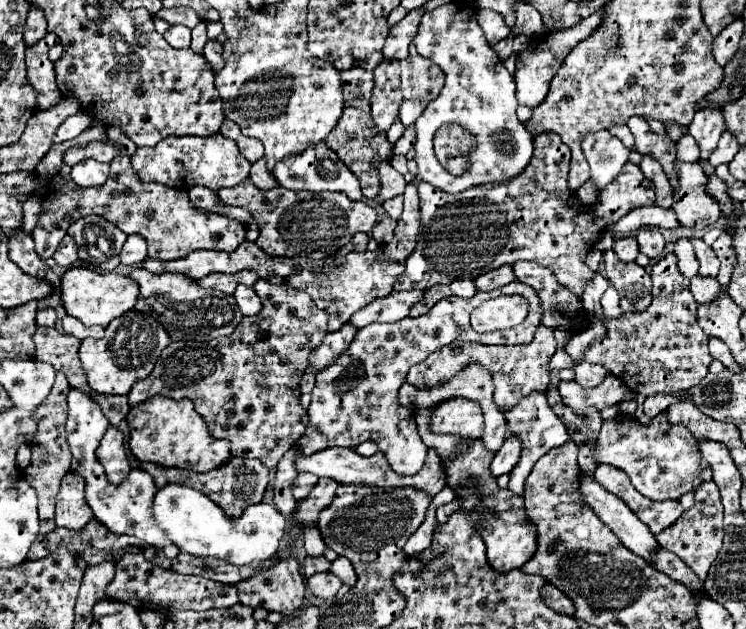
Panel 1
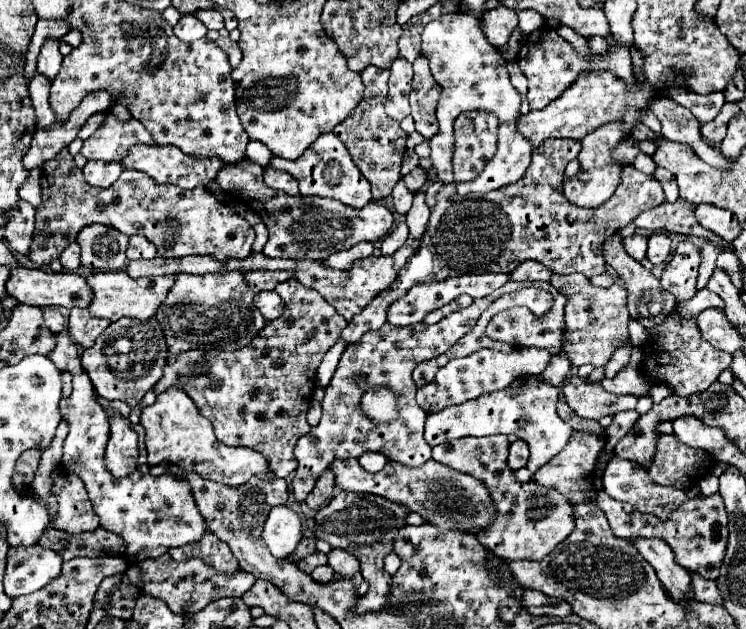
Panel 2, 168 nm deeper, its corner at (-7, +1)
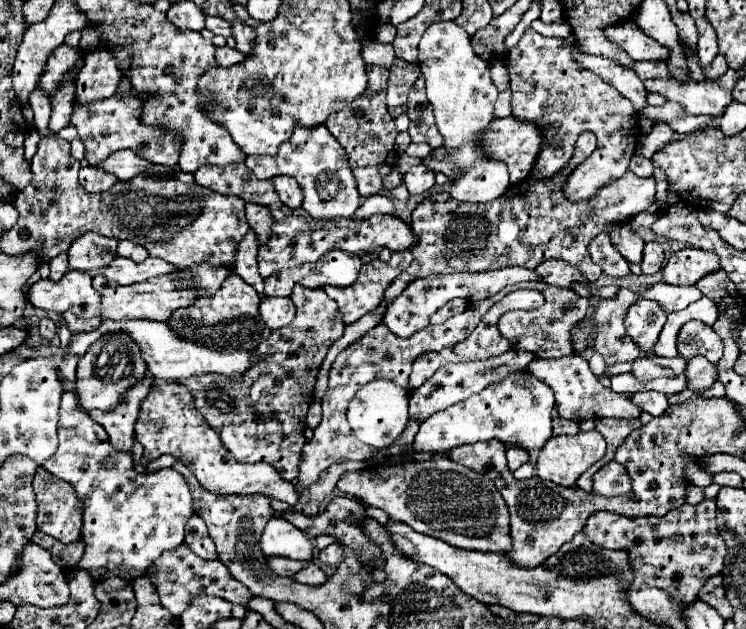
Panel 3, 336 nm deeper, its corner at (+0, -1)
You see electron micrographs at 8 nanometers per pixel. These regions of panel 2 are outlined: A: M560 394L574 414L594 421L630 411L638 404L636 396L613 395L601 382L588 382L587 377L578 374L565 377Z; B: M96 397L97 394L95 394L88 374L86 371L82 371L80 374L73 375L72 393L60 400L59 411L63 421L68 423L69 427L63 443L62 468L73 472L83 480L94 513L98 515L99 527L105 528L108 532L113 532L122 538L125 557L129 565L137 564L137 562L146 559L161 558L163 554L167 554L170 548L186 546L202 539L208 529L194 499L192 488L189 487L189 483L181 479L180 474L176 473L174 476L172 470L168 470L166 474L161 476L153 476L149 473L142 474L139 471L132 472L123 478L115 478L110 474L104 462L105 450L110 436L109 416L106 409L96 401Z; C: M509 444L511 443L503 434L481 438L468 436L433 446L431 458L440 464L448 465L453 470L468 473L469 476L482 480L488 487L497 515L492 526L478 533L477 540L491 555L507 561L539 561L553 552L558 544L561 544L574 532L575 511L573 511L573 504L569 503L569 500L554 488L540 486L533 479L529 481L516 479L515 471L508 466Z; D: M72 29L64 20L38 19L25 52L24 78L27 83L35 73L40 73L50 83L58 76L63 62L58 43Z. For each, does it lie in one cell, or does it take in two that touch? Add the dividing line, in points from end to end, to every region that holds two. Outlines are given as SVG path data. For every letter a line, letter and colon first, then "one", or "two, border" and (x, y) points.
A: one
B: one
C: one
D: two, border (58, 41), (56, 39), (48, 39), (41, 46), (36, 56), (37, 72)

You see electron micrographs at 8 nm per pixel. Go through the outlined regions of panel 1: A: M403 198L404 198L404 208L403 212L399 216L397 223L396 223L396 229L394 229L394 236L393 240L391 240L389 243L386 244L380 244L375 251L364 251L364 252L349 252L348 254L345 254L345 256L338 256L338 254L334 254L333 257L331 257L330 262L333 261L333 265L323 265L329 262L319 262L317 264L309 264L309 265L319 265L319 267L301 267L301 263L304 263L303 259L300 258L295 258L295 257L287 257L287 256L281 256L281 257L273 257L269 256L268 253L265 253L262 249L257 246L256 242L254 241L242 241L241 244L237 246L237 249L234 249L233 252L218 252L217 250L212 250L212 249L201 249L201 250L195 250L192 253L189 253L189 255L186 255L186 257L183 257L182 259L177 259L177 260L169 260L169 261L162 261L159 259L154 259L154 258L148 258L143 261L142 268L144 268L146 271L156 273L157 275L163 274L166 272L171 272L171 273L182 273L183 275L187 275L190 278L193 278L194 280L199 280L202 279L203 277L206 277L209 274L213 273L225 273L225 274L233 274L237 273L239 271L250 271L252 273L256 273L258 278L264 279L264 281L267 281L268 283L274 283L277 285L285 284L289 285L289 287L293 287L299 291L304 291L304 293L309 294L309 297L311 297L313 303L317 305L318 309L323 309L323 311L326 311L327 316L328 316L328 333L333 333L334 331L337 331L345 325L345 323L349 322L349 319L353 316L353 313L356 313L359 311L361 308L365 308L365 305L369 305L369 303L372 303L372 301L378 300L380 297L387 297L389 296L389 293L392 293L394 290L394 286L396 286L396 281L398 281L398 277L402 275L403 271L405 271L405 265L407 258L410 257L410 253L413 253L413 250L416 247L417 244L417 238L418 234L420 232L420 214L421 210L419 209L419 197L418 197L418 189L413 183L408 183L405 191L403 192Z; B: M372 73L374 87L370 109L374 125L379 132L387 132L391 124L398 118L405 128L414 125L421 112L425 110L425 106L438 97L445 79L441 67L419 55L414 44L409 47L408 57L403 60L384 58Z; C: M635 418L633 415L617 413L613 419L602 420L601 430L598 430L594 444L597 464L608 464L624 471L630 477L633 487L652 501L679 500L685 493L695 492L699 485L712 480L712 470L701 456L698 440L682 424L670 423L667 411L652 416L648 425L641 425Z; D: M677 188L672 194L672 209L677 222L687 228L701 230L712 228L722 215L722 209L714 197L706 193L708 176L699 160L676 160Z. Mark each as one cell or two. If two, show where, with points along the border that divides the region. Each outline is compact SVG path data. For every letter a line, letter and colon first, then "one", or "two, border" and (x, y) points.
A: one
B: two, border (400, 60), (399, 73), (402, 101), (398, 108), (398, 117)
C: one
D: one

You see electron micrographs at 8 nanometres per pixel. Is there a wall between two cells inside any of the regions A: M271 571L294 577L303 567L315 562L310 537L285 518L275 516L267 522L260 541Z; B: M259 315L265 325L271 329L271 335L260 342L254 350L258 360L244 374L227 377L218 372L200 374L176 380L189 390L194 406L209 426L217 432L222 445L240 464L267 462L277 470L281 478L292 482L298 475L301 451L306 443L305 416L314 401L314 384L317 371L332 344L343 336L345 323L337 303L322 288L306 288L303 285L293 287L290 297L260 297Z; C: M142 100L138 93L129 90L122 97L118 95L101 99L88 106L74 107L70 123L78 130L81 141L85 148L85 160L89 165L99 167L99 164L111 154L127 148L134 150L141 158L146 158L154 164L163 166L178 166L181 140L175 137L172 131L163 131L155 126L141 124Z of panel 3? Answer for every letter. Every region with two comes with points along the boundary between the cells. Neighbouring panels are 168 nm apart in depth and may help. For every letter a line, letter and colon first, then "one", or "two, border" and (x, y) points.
A: two, border (266, 557), (283, 556), (303, 560), (314, 558)
B: two, border (290, 297), (295, 309), (292, 319), (287, 325), (276, 327), (271, 331)
C: one

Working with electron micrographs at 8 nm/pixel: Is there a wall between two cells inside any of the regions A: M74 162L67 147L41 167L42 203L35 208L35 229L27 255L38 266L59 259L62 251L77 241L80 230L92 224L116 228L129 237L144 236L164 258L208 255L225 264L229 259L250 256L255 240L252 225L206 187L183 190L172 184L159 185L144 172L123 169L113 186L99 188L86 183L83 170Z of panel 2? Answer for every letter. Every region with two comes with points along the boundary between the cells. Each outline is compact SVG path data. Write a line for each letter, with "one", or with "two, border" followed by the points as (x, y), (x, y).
A: one

